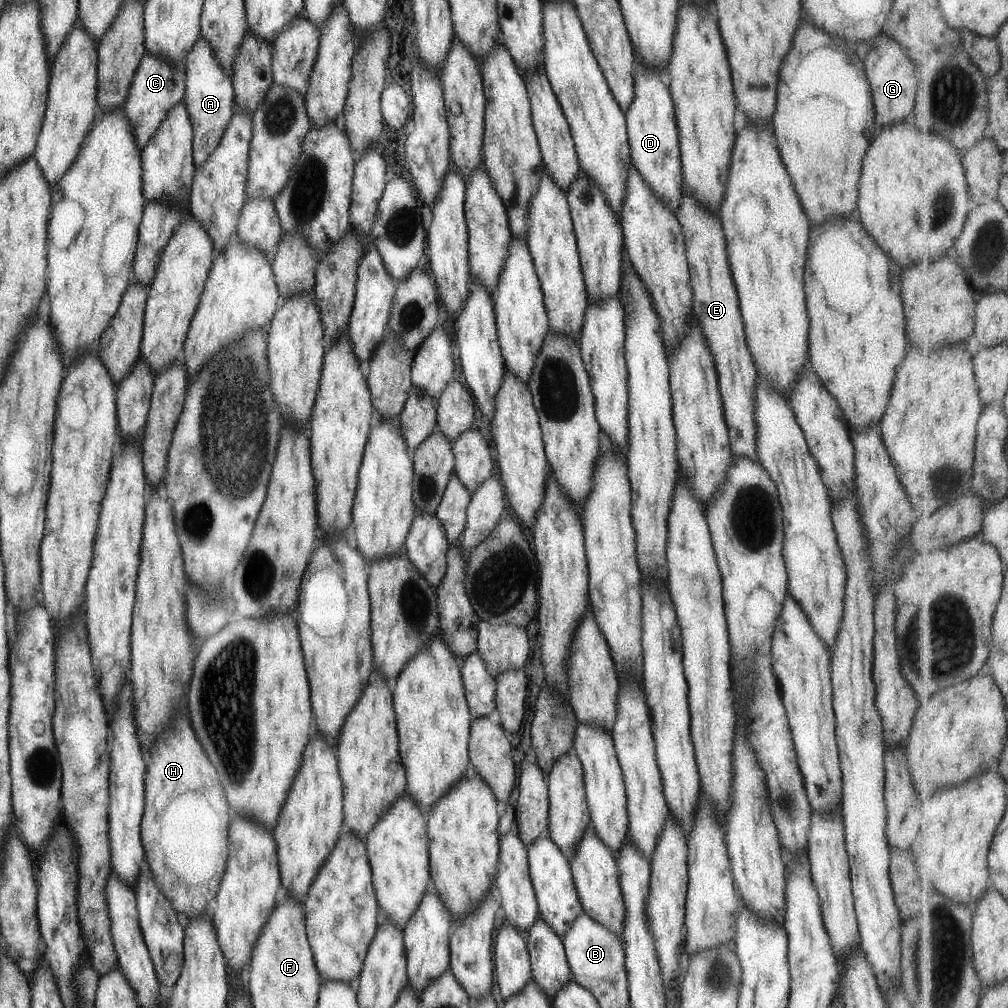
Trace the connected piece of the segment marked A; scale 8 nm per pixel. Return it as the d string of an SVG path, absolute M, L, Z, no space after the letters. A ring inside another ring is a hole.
M201 35L197 37L191 50L187 52L184 61L184 95L182 101L185 103L185 110L191 121L193 131L192 161L194 166L201 166L210 152L213 152L223 136L223 131L227 126L227 121L231 118L233 109L233 87L231 86L232 75L227 74L207 40L203 40Z

